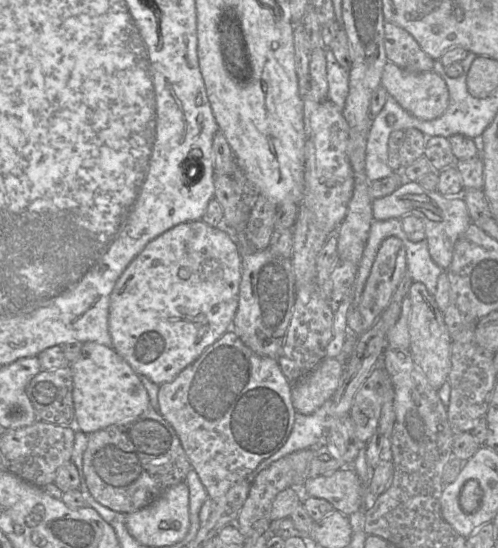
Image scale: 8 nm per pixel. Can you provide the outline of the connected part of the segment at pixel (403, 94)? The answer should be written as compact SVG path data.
M388 61L383 69L381 85L404 110L420 120L430 121L439 118L449 105L449 90L446 82L433 70L409 72Z

